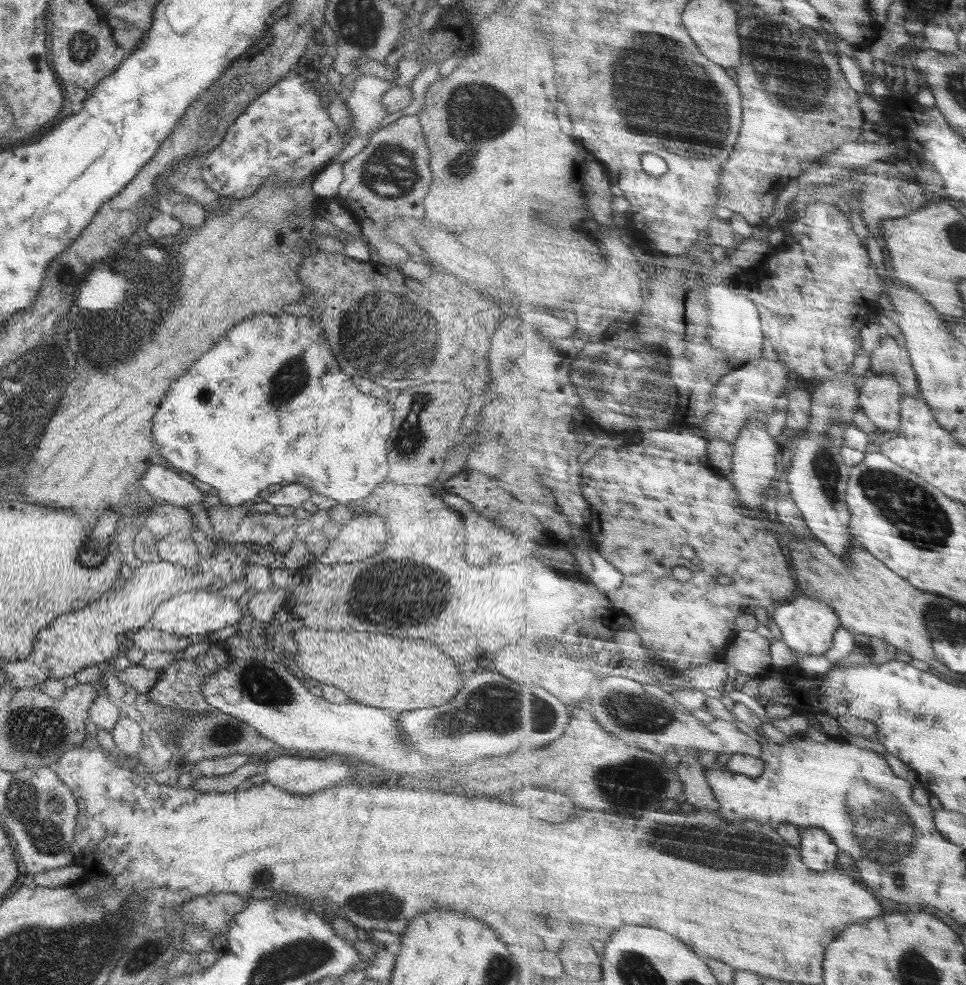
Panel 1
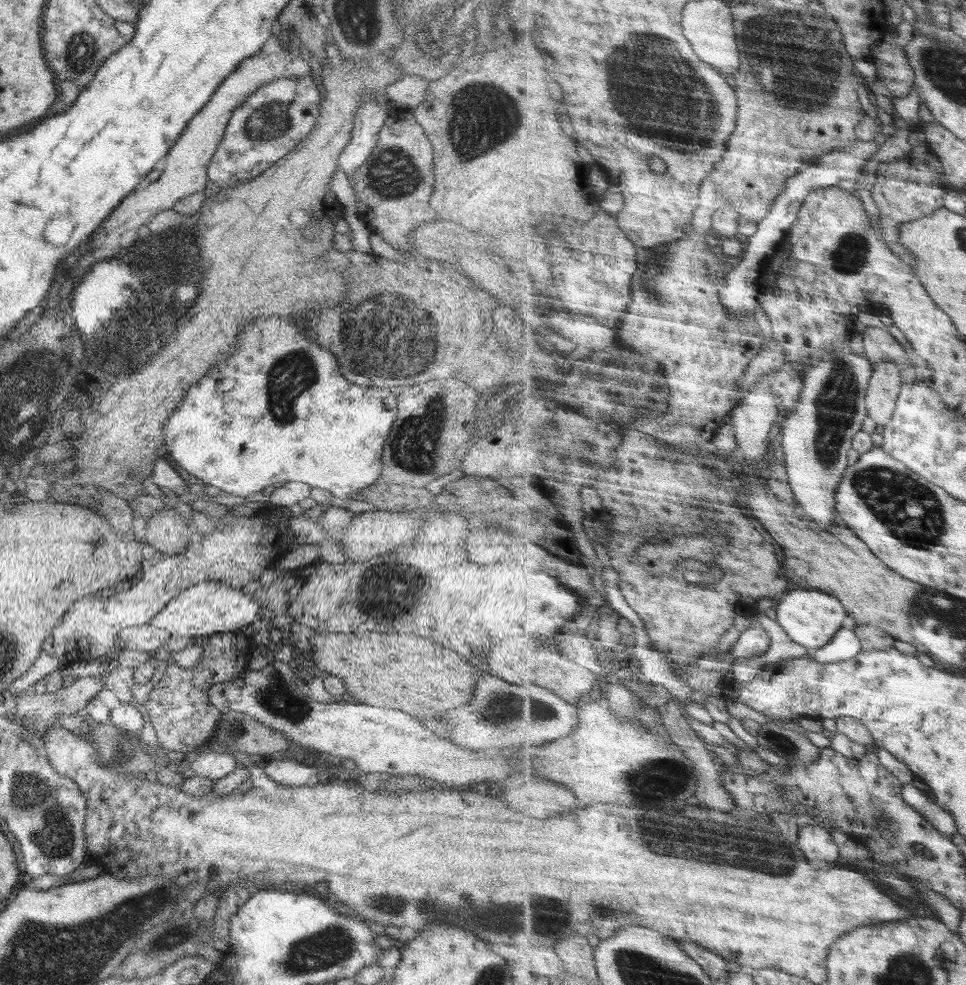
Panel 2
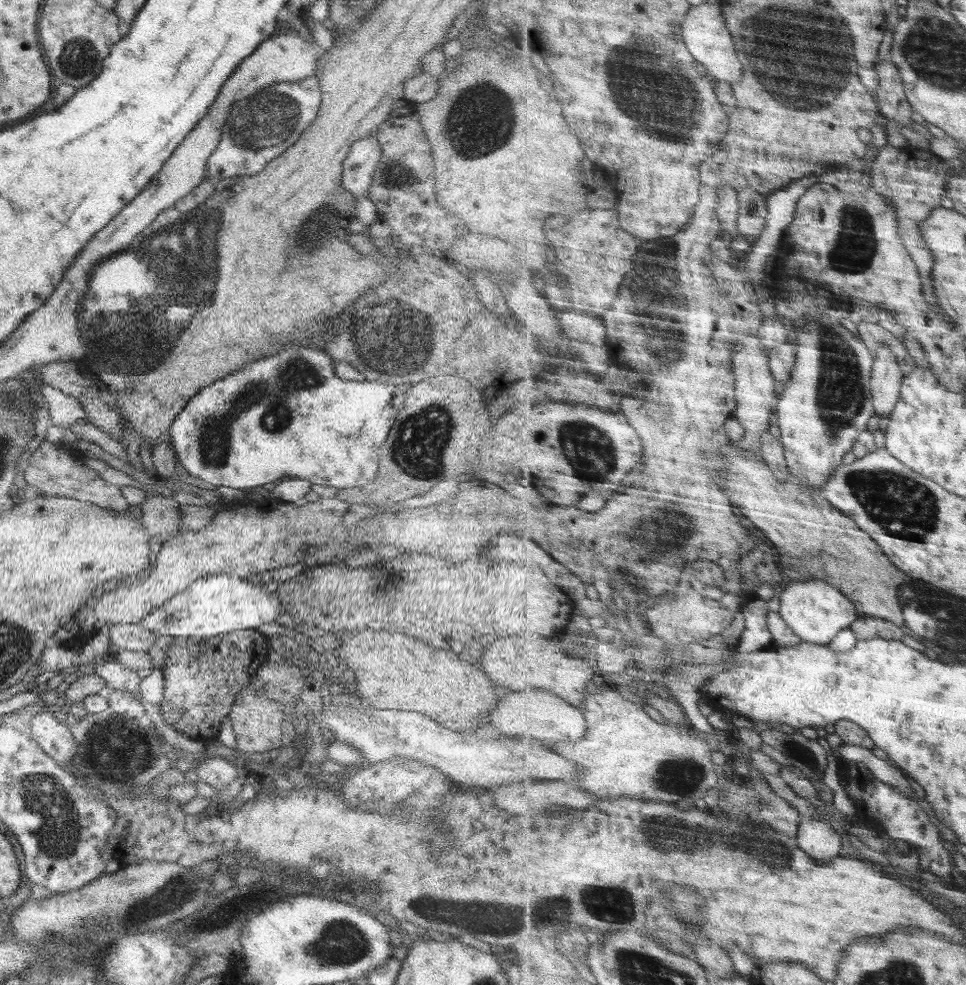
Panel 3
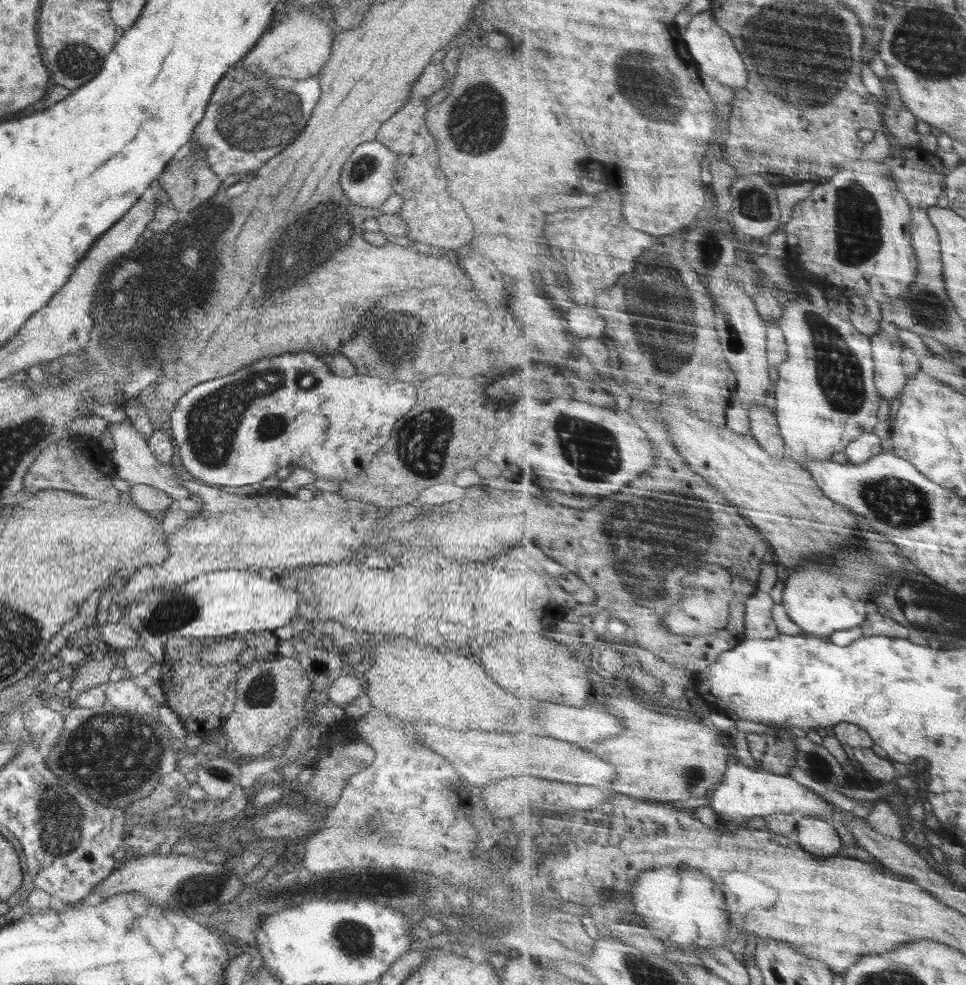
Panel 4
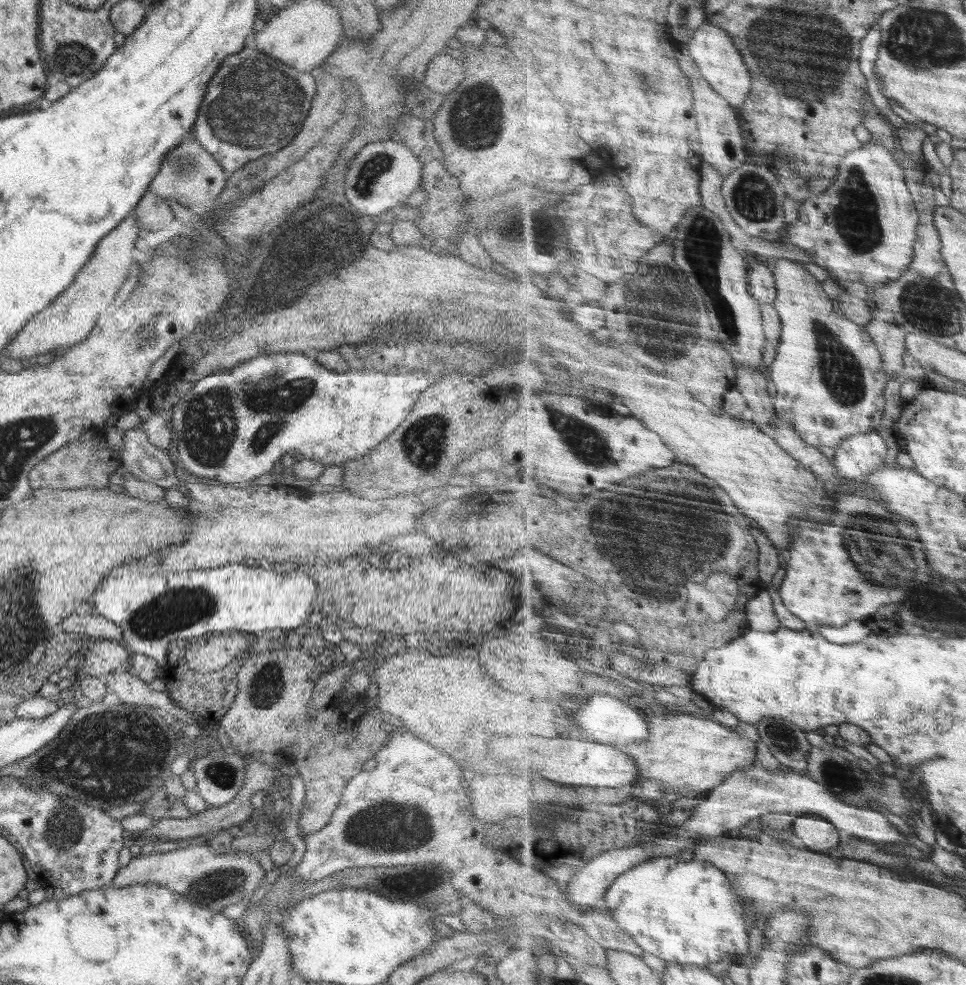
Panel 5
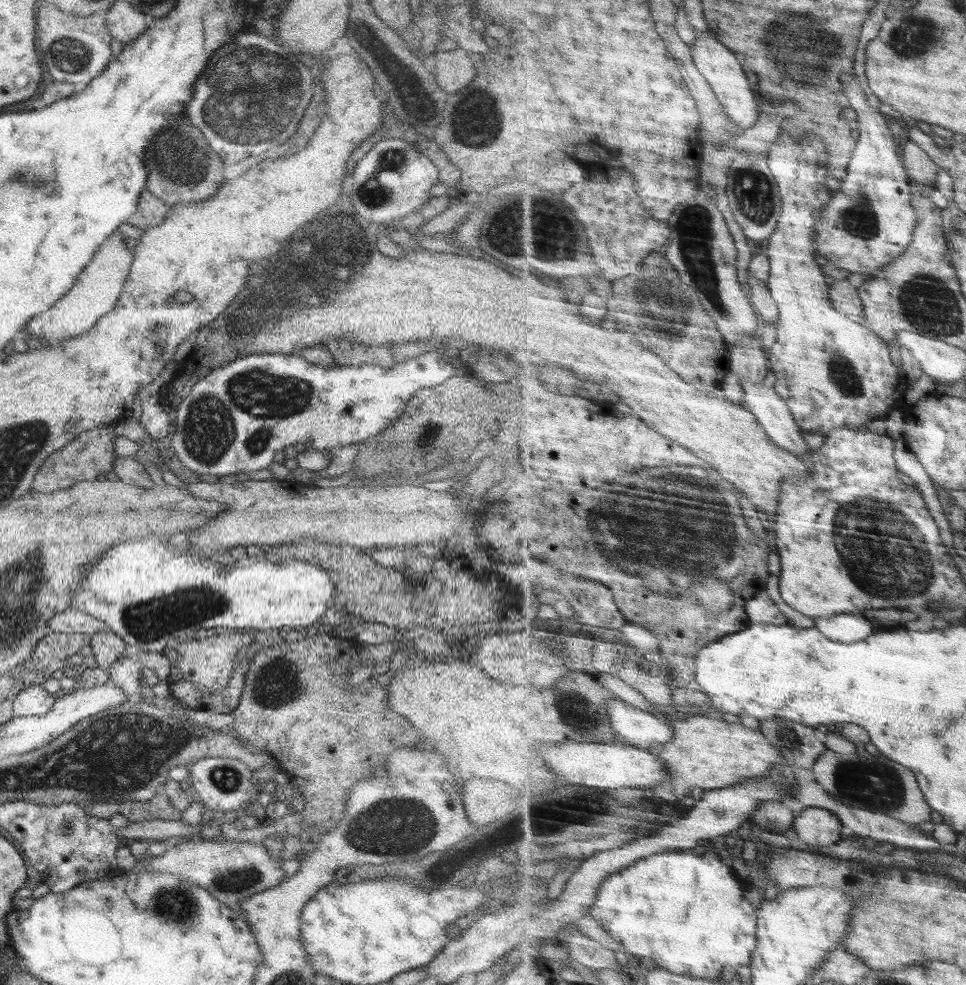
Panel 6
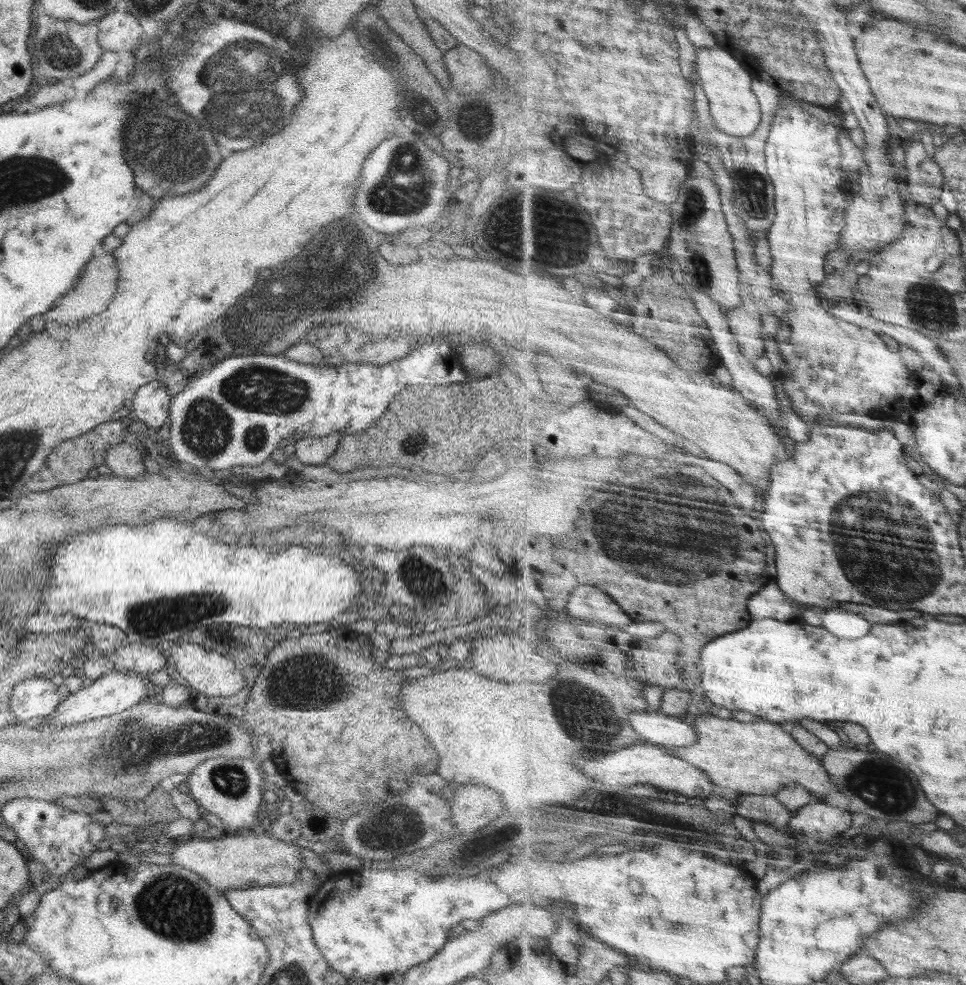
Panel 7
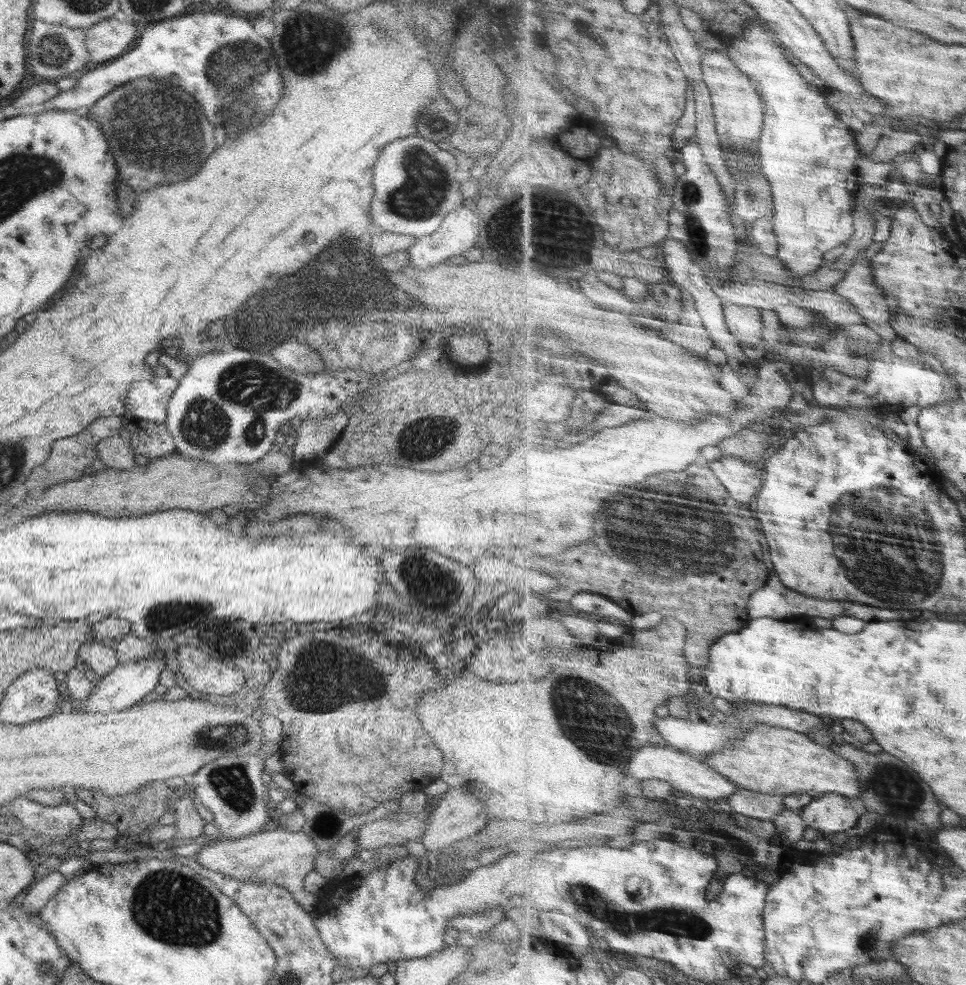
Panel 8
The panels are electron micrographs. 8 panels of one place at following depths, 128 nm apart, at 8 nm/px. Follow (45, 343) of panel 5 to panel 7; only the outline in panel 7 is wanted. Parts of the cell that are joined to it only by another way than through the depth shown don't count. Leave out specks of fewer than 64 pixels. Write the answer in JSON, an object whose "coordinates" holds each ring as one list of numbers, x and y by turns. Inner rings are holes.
{"coordinates":[[102,254,92,258,86,268,84,274,80,276,78,284,74,286,74,290,70,290,66,296,60,298,60,302,56,304,56,308,60,310,48,310,44,314,44,320,52,320,54,324,76,324,88,316,96,316,100,312,104,312,104,308,108,308,108,304,114,298,116,292,116,282,118,282,118,274,116,274,116,262,112,254]]}

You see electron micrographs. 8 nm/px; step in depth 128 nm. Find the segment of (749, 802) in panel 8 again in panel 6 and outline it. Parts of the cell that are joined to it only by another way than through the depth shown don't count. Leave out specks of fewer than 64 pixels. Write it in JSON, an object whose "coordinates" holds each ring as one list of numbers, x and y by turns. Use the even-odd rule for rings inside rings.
{"coordinates":[[768,800,759,806,752,819,763,831,781,833,794,828,796,812,790,810,786,802]]}

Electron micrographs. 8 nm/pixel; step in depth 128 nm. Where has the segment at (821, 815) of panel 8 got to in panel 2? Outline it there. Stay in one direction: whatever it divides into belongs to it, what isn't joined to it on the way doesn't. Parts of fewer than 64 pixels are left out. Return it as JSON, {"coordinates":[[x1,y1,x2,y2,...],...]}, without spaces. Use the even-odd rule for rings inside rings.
{"coordinates":[[809,824,802,828,798,843,818,868,834,868,842,858,841,846,836,842,833,830,826,826]]}

